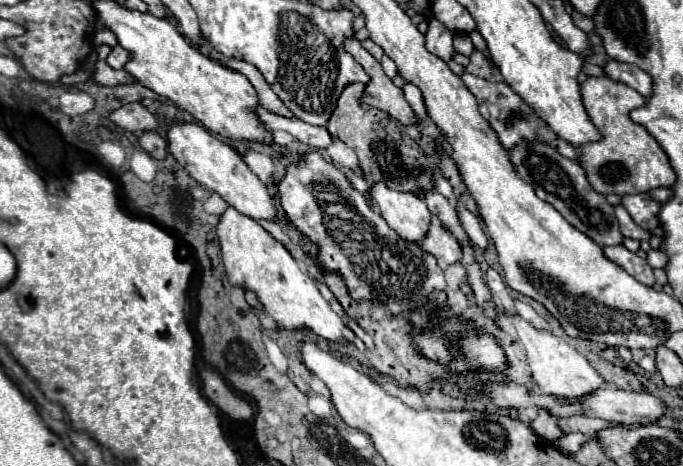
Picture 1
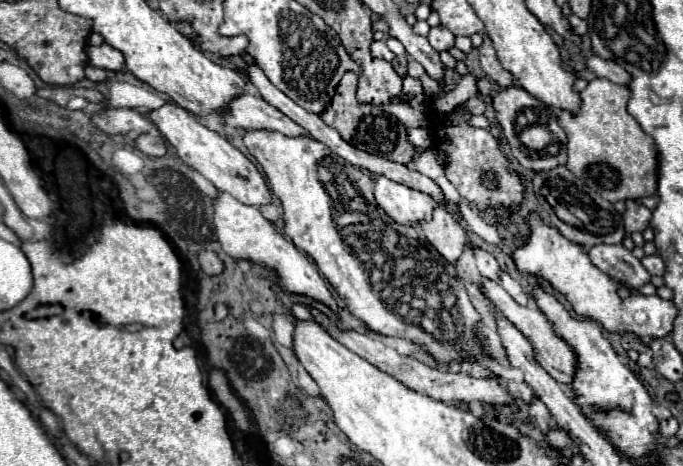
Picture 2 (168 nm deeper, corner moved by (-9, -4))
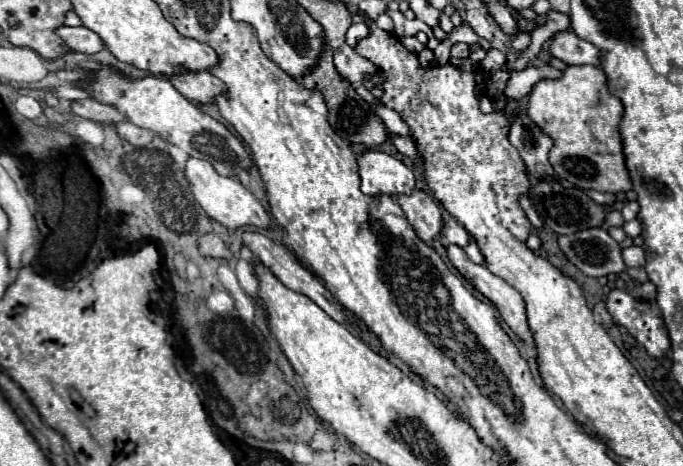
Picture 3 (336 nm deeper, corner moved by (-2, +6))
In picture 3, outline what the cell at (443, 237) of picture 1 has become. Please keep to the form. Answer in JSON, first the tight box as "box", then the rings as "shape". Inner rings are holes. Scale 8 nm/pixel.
{"box":[397,190,443,244],"shape":[[[415,190],[409,196],[397,196],[399,206],[403,208],[407,220],[411,222],[411,226],[415,228],[417,236],[425,242],[431,244],[433,240],[437,240],[443,232],[443,214],[441,214],[441,206],[439,202],[423,192],[423,190]]]}

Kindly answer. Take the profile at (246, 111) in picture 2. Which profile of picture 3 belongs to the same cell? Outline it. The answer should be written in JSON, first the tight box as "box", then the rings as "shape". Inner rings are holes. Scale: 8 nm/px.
{"box":[171,72,227,104],"shape":[[[183,72],[171,82],[185,98],[199,104],[213,104],[217,96],[227,94],[227,86],[211,72]]]}

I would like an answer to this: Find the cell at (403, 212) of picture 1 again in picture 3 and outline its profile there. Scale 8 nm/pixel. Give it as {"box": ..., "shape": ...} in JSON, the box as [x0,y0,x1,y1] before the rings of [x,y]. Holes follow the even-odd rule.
{"box":[359,152,415,196],"shape":[[[365,152],[359,158],[361,192],[369,196],[399,196],[415,190],[413,172],[397,158],[383,152]]]}

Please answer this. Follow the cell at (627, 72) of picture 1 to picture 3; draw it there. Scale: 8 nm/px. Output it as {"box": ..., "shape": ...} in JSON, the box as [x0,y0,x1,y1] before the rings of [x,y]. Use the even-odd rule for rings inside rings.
{"box":[551,32,601,66],"shape":[[[559,32],[555,38],[553,38],[553,44],[551,44],[551,54],[559,60],[563,60],[565,64],[593,64],[593,66],[599,66],[601,64],[601,52],[585,42],[585,40],[579,40],[579,36],[575,36],[575,32]]]}

